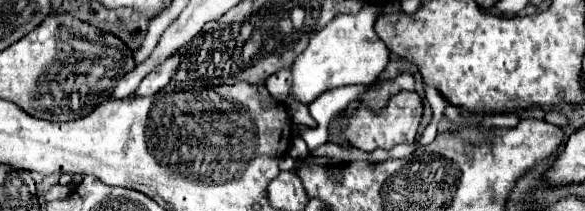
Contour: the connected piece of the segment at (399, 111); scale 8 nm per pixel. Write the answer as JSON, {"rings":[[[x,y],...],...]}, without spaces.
{"rings":[[[415,91],[399,93],[389,101],[387,109],[377,113],[377,115],[363,105],[359,109],[359,115],[351,119],[351,125],[345,131],[345,135],[361,151],[367,151],[367,153],[373,153],[375,149],[389,151],[389,149],[393,149],[395,145],[401,145],[401,143],[415,143],[415,135],[417,135],[417,129],[419,129],[419,123],[421,123],[421,115],[423,115],[423,105],[421,105],[419,93],[415,93]]]}

